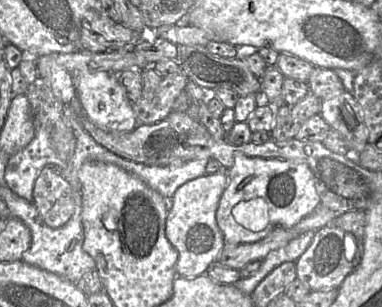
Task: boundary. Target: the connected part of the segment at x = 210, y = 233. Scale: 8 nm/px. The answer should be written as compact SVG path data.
M225 173L204 174L181 185L169 200L165 234L179 254L175 268L177 276L206 274L226 244L216 222L216 212L227 183Z

